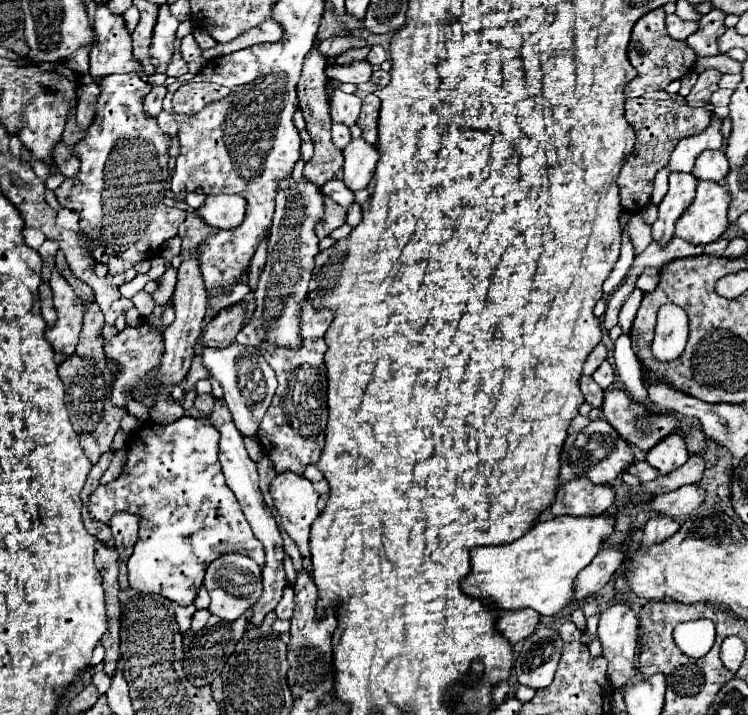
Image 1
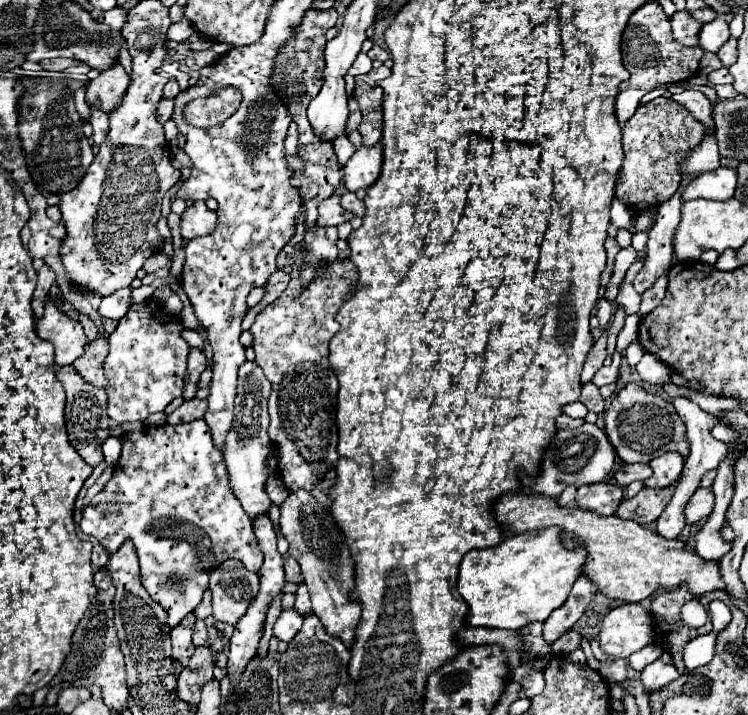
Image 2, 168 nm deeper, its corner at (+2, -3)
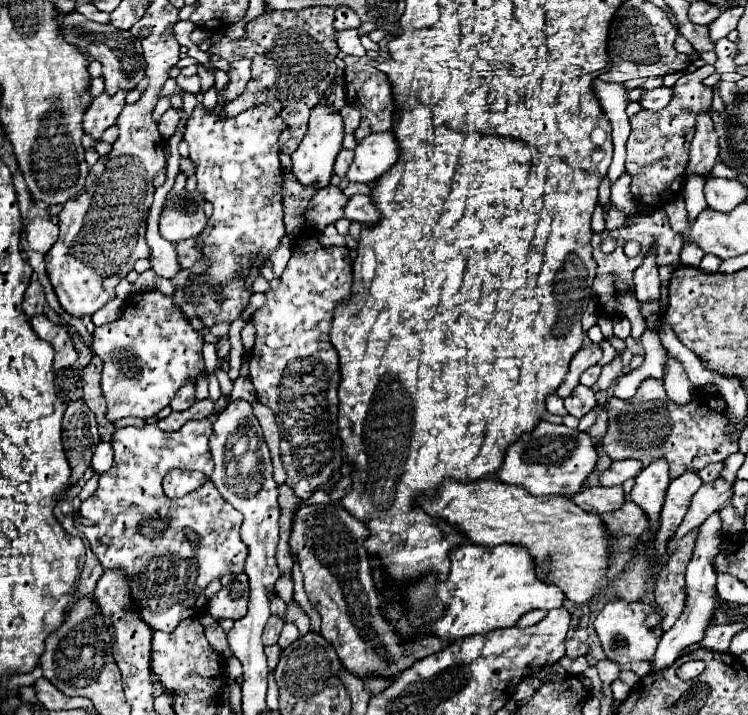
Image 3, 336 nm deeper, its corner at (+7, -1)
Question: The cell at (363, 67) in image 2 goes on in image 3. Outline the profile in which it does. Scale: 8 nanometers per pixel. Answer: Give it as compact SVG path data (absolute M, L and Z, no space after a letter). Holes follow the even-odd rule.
M347 29L347 31L337 33L337 45L339 45L341 53L345 53L345 55L353 55L353 57L365 57L367 55L367 51L363 49L363 45L359 41L357 29Z

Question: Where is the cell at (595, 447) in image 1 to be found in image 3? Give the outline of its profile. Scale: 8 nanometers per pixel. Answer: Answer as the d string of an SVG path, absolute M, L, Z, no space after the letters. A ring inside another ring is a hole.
M541 421L531 433L525 433L515 441L507 453L503 467L497 471L497 479L503 483L525 487L535 497L545 495L575 495L591 471L597 465L597 449L593 439L579 431L569 429L565 425L553 425L549 421Z

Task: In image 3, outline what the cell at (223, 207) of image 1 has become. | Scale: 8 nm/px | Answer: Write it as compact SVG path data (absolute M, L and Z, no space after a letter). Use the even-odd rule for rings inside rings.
M185 191L179 197L175 197L173 207L171 203L167 203L159 219L161 235L171 243L197 237L201 227L205 227L207 223L203 203L205 199L199 193L185 193Z

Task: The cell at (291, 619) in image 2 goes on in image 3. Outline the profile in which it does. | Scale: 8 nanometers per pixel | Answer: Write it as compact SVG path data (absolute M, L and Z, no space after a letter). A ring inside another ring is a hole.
M285 623L281 635L279 635L279 647L285 649L287 645L291 645L295 639L299 637L299 629L293 623Z

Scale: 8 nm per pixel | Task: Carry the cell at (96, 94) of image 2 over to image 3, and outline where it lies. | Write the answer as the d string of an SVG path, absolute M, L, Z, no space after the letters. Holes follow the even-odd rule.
M119 89L115 95L109 95L103 91L99 97L93 97L89 107L85 109L83 129L93 139L99 139L107 127L115 125L117 115L121 113L123 105L125 105L125 91L123 89Z

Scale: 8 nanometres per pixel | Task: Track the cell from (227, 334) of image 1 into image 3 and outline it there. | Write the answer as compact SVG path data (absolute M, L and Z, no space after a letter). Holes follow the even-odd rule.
M189 379L181 385L181 389L177 391L177 395L171 401L171 409L173 411L185 411L187 407L191 407L195 401L195 383Z

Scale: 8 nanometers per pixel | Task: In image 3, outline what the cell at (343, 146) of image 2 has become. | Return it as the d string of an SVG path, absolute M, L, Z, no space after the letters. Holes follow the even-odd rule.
M341 149L339 155L337 155L337 159L335 159L335 173L337 173L339 177L345 177L345 171L349 169L349 163L351 163L351 161L353 161L353 151Z

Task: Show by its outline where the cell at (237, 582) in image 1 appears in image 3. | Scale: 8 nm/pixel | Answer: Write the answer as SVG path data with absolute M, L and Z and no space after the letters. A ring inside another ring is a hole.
M245 573L223 575L221 591L207 601L207 611L215 619L241 619L249 603L249 579Z

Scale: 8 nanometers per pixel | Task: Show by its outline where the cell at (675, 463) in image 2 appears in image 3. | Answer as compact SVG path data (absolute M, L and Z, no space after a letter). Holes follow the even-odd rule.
M655 459L635 479L631 501L635 501L651 519L651 533L655 533L659 527L659 511L663 505L663 495L667 491L669 479L669 463L665 459Z

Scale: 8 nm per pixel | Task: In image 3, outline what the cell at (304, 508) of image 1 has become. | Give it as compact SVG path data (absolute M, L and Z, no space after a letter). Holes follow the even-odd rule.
M299 505L293 515L293 529L289 539L291 557L299 563L303 573L305 593L321 615L321 635L333 643L345 669L353 675L357 673L359 677L365 675L365 671L397 671L397 667L407 669L417 659L433 655L445 647L445 641L437 635L421 635L421 639L417 639L417 643L411 643L409 647L401 647L401 643L397 643L397 635L389 631L389 623L385 623L379 613L381 601L373 583L367 551L363 547L365 537L367 527L353 519L341 505Z

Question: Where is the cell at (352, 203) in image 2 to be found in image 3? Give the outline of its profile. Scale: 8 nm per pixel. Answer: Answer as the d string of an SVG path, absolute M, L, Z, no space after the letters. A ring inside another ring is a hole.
M353 195L345 207L345 217L349 221L359 223L375 223L377 221L377 209L369 201L367 195Z

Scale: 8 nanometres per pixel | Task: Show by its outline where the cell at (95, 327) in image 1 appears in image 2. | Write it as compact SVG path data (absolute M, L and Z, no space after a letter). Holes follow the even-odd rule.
M98 337L74 361L74 369L84 377L84 381L94 387L100 387L100 389L106 387L106 377L104 377L104 369L102 369L106 353L108 353L108 341L104 337Z

